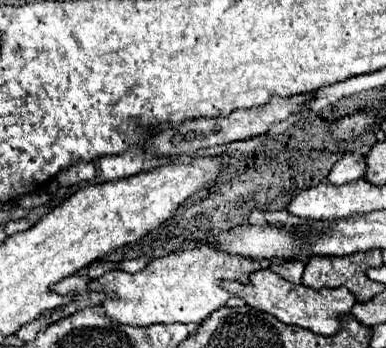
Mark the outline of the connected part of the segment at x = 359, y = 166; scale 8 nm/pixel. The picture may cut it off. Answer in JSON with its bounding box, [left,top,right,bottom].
[327,153,365,185]

